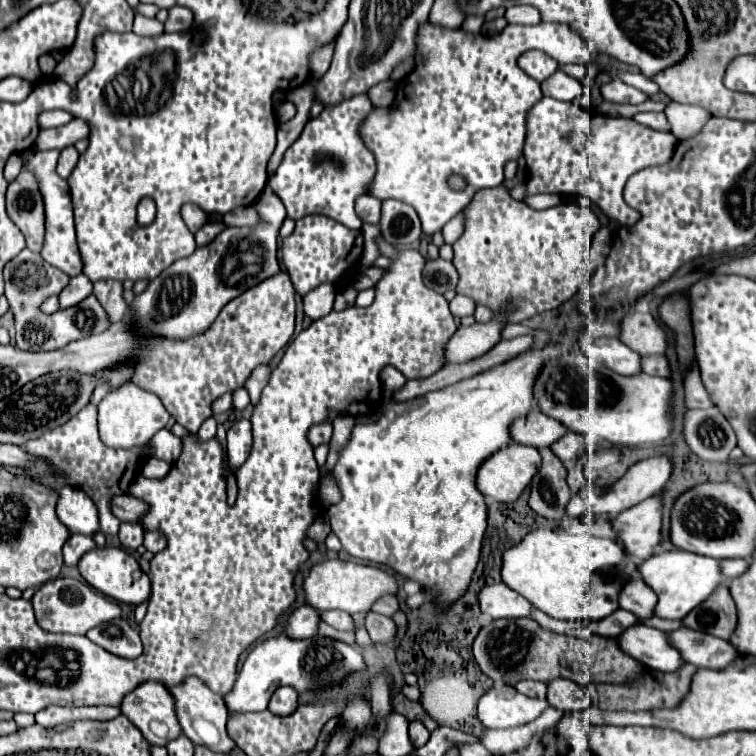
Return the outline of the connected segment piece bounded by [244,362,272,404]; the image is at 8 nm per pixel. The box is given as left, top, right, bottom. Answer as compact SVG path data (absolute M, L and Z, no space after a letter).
M268 362L268 364L258 364L258 366L250 372L250 376L248 376L244 388L250 392L252 404L256 404L256 402L260 400L260 394L262 394L262 390L264 390L264 386L268 384L270 376L272 376L272 364L270 364L270 362Z

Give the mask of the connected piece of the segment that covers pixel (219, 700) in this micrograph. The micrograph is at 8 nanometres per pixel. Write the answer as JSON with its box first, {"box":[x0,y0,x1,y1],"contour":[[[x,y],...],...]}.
{"box":[170,678,236,754],"contour":[[[186,678],[184,684],[170,688],[170,692],[176,698],[176,714],[180,718],[180,726],[184,730],[184,734],[196,746],[204,745],[218,754],[230,754],[236,748],[236,742],[228,736],[228,730],[226,730],[228,708],[226,708],[226,702],[220,694],[212,692],[198,678]]]}

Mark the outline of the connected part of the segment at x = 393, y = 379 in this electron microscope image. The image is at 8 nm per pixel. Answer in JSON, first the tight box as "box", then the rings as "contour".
{"box":[380,366,406,392],"contour":[[[386,366],[382,372],[380,372],[380,380],[382,380],[382,386],[390,392],[398,392],[404,384],[406,384],[406,378],[402,372],[398,372],[396,368],[392,366]]]}

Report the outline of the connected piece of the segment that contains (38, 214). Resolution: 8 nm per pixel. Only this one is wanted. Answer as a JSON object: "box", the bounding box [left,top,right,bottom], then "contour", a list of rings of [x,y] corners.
{"box":[6,170,44,252],"contour":[[[22,170],[8,186],[6,210],[24,234],[26,246],[32,252],[40,252],[44,246],[44,200],[38,180],[30,170]]]}

